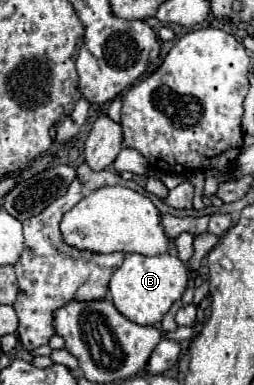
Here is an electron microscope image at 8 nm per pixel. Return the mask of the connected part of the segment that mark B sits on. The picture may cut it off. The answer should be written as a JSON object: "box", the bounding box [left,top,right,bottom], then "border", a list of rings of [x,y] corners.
{"box":[109,253,189,325],"border":[[[129,253],[125,255],[123,265],[113,273],[109,281],[109,295],[117,311],[125,315],[129,321],[137,325],[157,325],[161,323],[163,315],[171,309],[171,305],[181,299],[187,287],[187,279],[189,275],[185,263],[181,263],[177,255],[163,253],[155,257],[145,257]]]}

